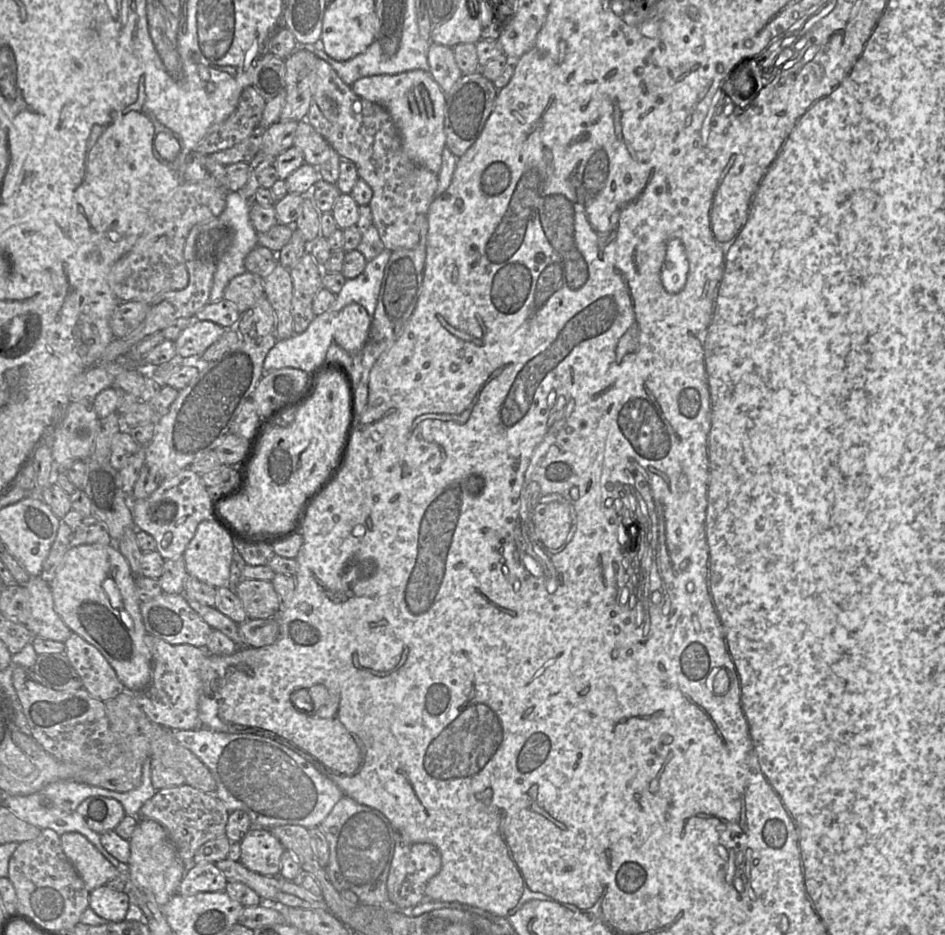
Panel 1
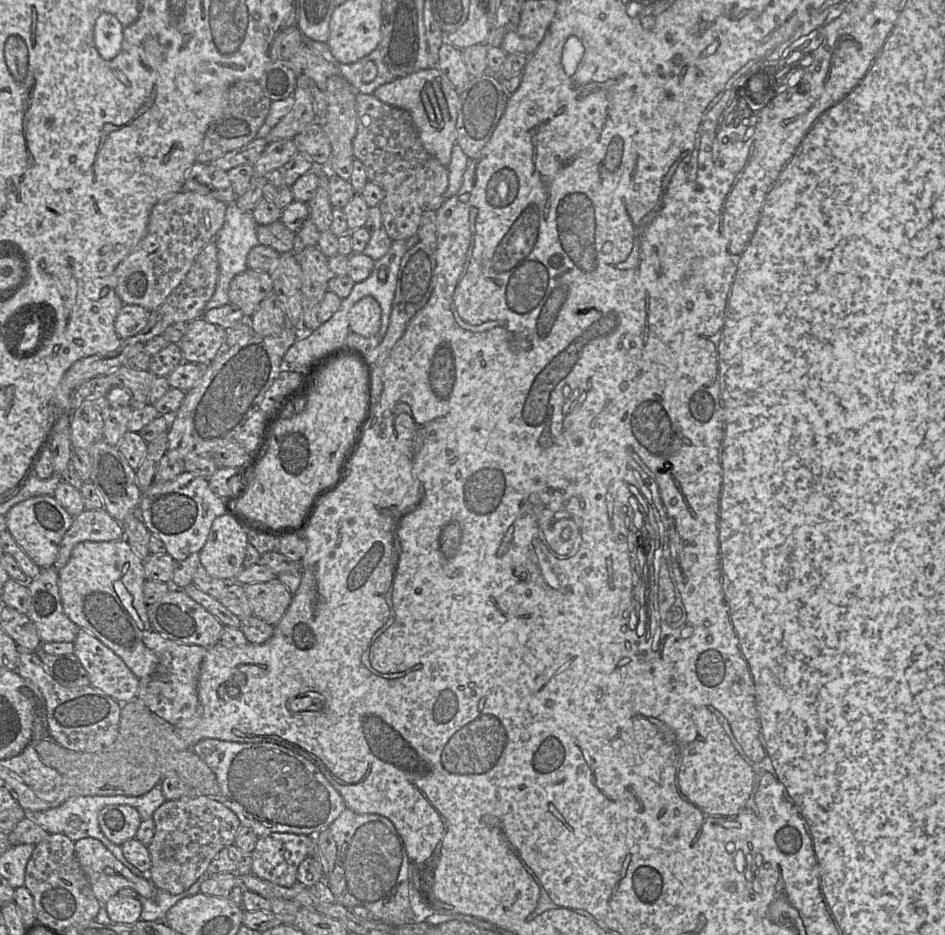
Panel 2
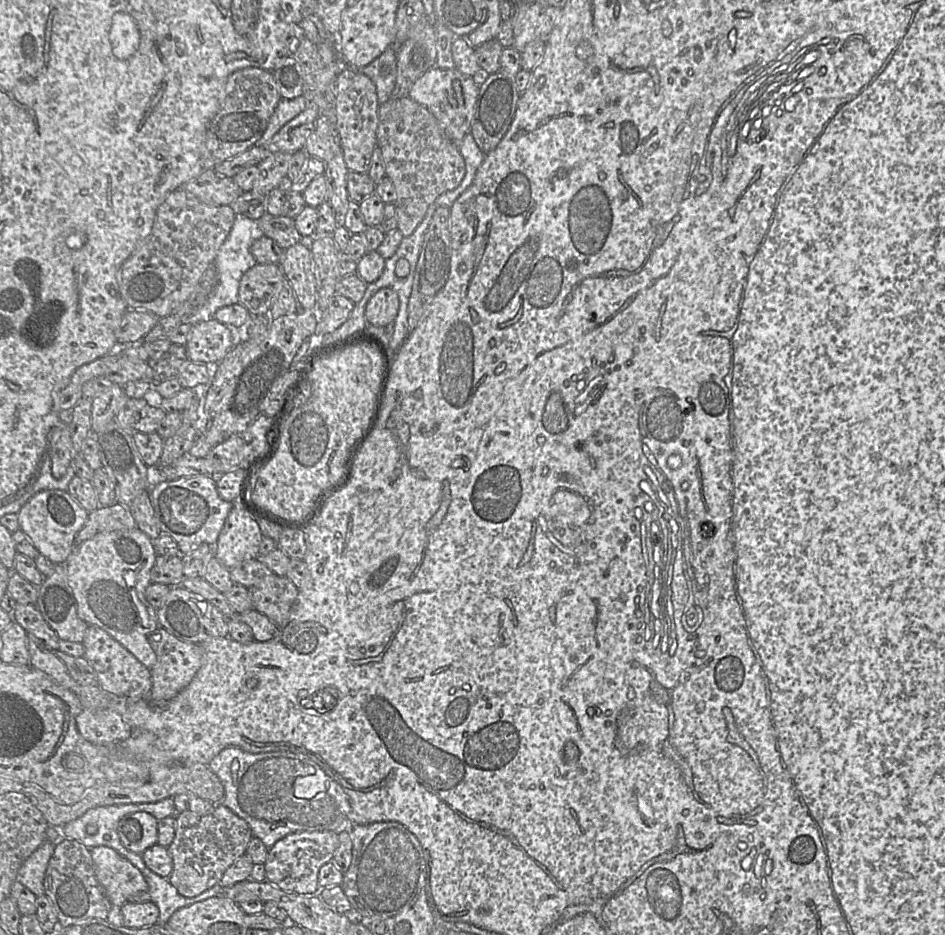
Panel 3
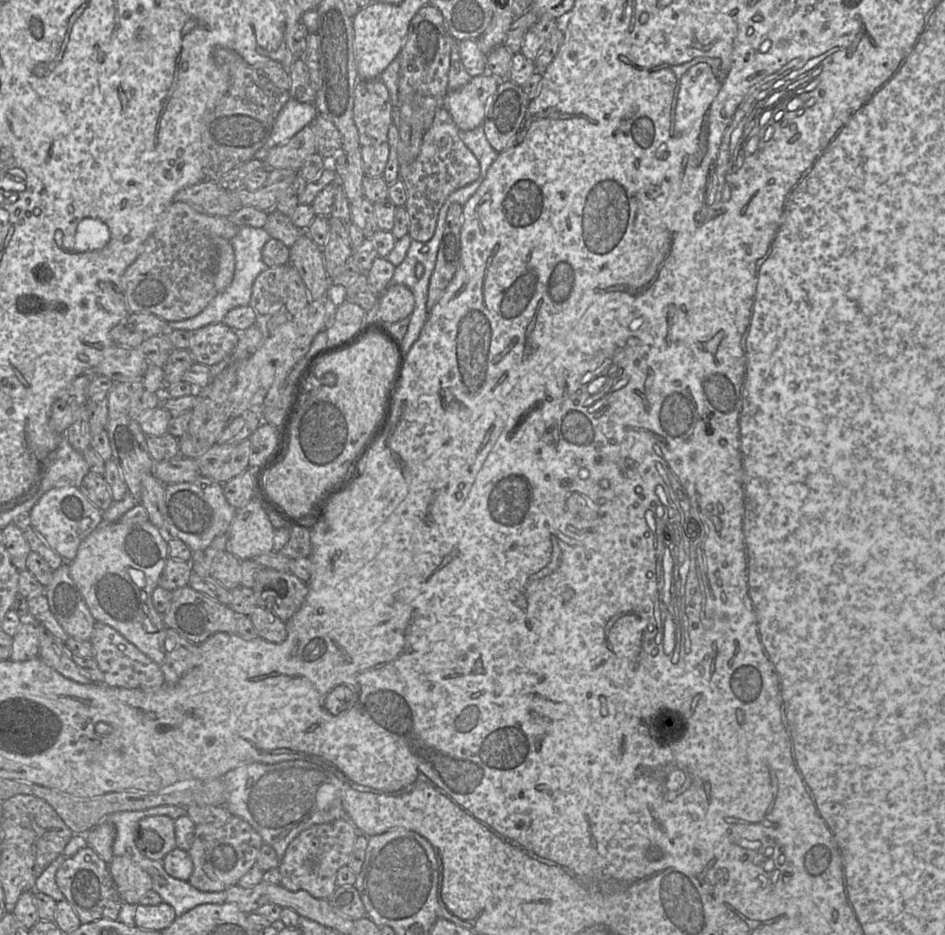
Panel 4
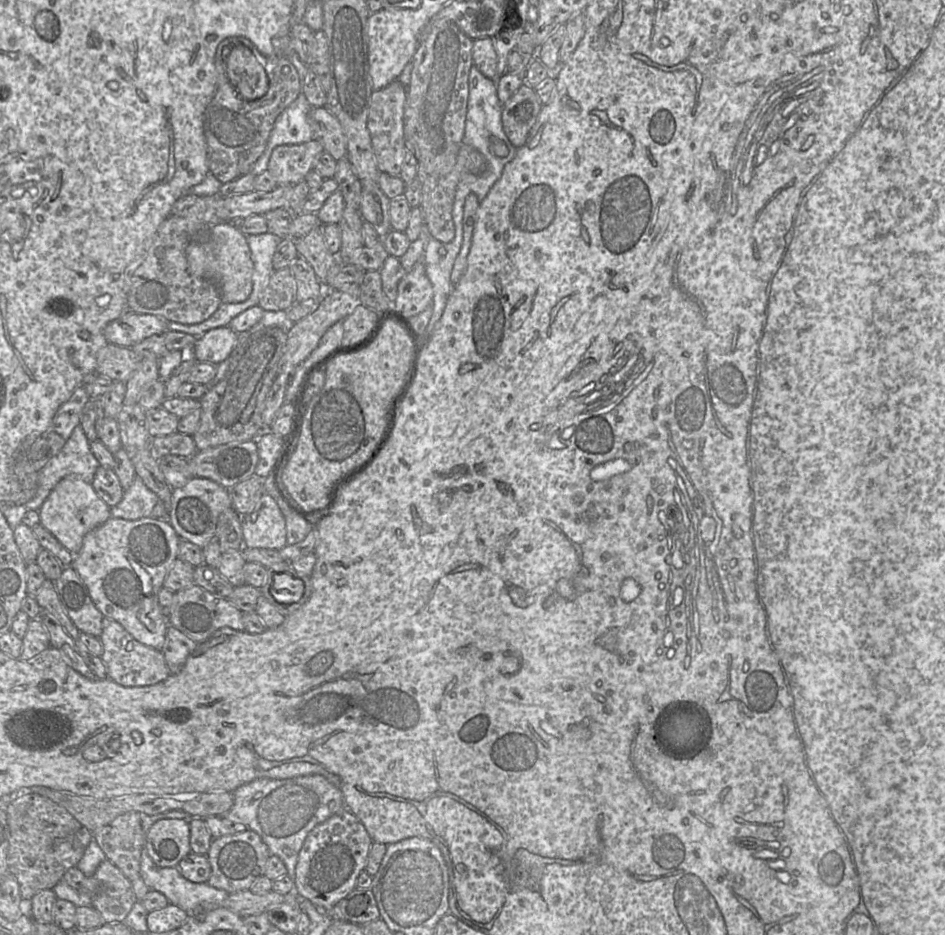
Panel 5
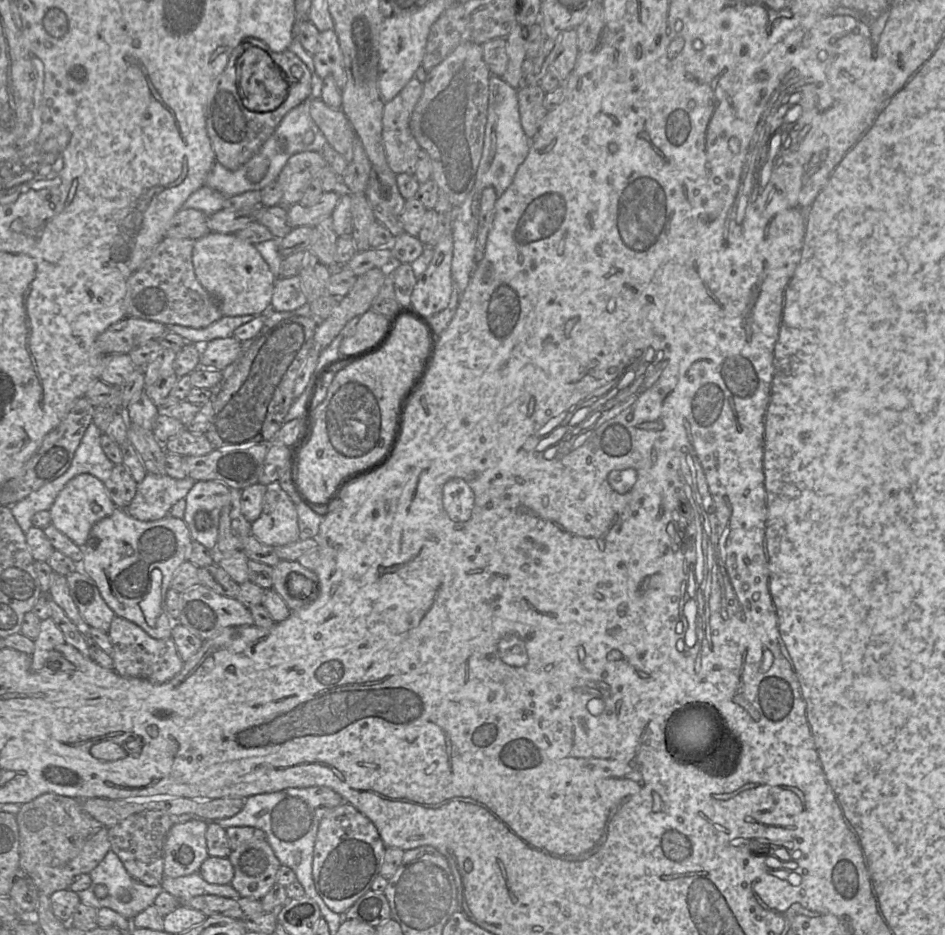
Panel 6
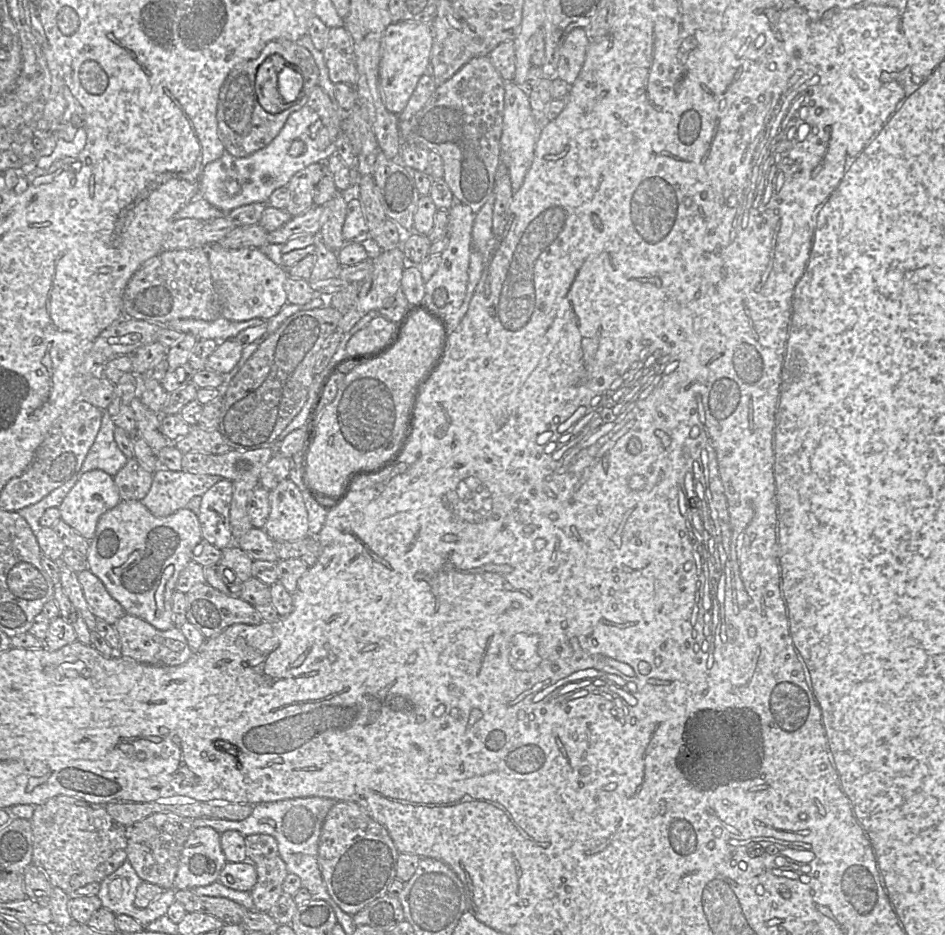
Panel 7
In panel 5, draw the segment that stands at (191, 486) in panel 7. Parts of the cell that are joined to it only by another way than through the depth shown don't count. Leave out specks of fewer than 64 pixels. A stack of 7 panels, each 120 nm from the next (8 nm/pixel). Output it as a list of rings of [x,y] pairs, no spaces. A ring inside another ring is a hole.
[[[136,477],[131,486],[124,491],[121,501],[110,507],[110,515],[112,518],[125,520],[150,517],[158,502],[158,496],[144,484],[141,478]]]

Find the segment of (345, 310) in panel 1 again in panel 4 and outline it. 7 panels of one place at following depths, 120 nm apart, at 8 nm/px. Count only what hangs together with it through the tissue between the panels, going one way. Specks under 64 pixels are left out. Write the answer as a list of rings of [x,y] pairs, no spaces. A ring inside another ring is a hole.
[[[391,284],[378,299],[377,318],[394,323],[409,318],[414,306],[414,295],[406,286]]]

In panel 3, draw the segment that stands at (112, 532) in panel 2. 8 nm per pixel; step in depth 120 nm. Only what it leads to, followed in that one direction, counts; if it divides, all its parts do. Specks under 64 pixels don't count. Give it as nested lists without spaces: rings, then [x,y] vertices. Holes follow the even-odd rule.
[[[116,503],[108,507],[98,507],[90,512],[82,529],[75,536],[75,546],[101,532],[131,530],[136,528],[135,520],[128,507]]]

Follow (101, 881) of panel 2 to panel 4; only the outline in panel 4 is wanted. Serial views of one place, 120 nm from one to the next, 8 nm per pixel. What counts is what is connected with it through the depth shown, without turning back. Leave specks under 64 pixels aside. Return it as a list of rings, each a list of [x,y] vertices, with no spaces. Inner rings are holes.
[[[114,855],[108,868],[123,903],[138,905],[140,899],[153,888],[150,875],[137,862],[126,856]]]

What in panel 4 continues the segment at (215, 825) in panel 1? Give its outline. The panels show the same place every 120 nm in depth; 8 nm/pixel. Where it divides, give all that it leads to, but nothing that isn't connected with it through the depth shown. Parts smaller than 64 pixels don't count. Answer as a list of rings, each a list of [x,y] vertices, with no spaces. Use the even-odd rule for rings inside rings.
[[[233,815],[223,825],[198,824],[195,827],[194,841],[188,854],[193,862],[193,871],[188,882],[203,892],[218,892],[237,885],[238,881],[256,864],[263,840],[257,831],[241,817]]]

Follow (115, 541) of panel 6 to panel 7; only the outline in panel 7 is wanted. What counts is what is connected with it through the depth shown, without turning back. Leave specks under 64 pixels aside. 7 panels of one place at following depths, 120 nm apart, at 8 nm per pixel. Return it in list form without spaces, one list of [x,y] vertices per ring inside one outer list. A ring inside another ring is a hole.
[[[121,500],[116,507],[100,516],[96,525],[94,537],[90,540],[88,553],[85,556],[88,561],[88,570],[101,580],[108,593],[123,607],[126,614],[131,614],[133,616],[141,618],[151,624],[156,629],[164,631],[174,626],[172,613],[172,595],[174,591],[176,591],[175,586],[179,574],[192,560],[192,551],[194,547],[201,541],[201,526],[197,514],[195,514],[193,511],[187,508],[183,508],[176,511],[172,515],[159,518],[155,517],[139,500]]]

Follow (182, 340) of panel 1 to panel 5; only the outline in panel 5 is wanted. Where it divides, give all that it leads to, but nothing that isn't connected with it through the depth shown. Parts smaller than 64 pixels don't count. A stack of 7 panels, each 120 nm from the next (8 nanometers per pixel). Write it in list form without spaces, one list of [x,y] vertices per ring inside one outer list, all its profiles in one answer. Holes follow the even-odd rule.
[[[228,326],[215,328],[196,339],[190,355],[196,362],[217,366],[232,354],[237,343],[238,334]]]

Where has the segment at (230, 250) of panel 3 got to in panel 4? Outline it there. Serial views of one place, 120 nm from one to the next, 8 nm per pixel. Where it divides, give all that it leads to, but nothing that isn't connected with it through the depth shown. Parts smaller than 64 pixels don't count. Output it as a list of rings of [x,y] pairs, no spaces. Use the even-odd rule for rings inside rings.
[[[241,226],[236,235],[230,240],[235,254],[235,271],[231,284],[221,293],[218,293],[208,306],[197,316],[176,322],[167,322],[172,330],[187,330],[195,332],[210,324],[221,323],[226,314],[237,307],[249,305],[252,287],[260,273],[268,268],[262,259],[262,249],[271,236],[264,228]]]

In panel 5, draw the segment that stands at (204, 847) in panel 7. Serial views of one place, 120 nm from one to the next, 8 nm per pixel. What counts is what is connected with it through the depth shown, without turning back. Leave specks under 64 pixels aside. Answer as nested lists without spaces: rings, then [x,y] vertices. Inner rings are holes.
[[[177,818],[156,821],[146,832],[145,849],[156,865],[177,867],[191,853],[189,822]]]

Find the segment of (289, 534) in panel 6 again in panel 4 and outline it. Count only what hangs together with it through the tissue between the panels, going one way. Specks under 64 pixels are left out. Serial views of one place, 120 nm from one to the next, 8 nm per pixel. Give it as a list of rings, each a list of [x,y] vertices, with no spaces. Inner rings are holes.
[[[253,498],[247,505],[237,509],[228,531],[227,552],[236,556],[239,560],[254,559],[262,554],[273,551],[273,539],[275,528],[272,526],[266,512],[268,499]]]

